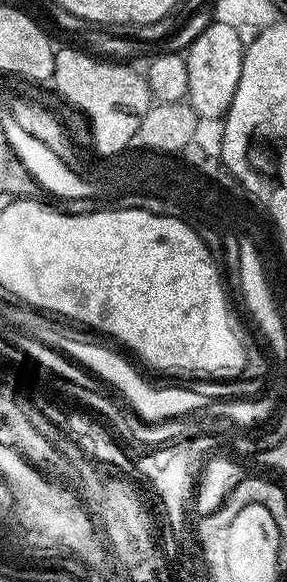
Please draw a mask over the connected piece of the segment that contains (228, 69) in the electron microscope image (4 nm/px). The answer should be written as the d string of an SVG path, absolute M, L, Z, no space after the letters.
M218 22L209 23L203 30L203 34L199 34L195 42L187 46L184 57L189 87L187 103L197 111L202 121L220 121L235 98L235 90L239 86L239 74L245 57L245 48L239 42L237 29Z

